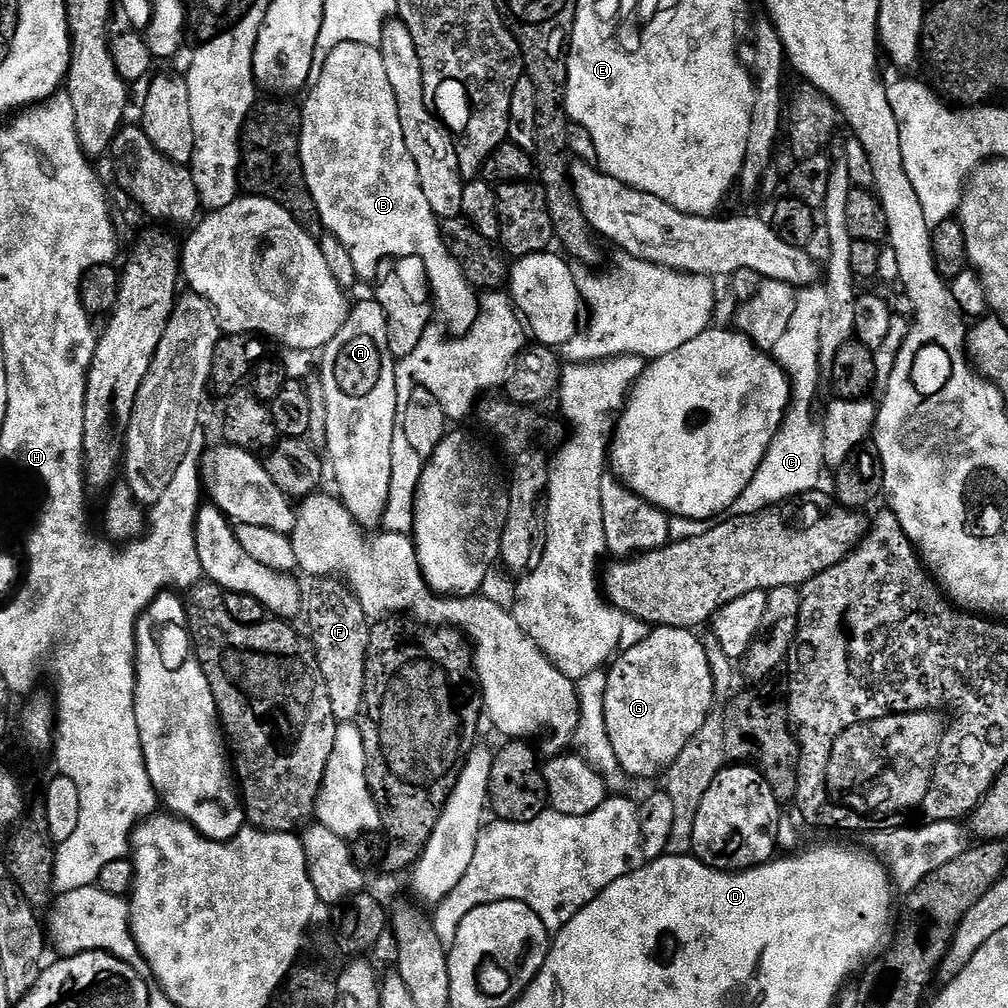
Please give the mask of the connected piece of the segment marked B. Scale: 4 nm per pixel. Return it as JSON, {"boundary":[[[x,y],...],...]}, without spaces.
{"boundary":[[[354,40],[344,41],[338,46],[334,46],[334,50],[330,50],[330,54],[322,66],[322,74],[315,77],[314,83],[307,89],[307,96],[308,101],[302,104],[300,118],[300,157],[302,158],[302,170],[306,174],[306,186],[314,198],[314,206],[320,215],[320,224],[328,227],[336,235],[337,242],[348,251],[348,260],[352,263],[353,270],[364,280],[370,279],[379,270],[380,263],[390,259],[391,256],[420,256],[421,262],[424,263],[422,272],[430,289],[430,300],[438,316],[441,316],[439,319],[451,333],[461,334],[469,331],[480,314],[481,297],[478,295],[477,289],[464,277],[463,270],[445,246],[438,217],[432,213],[430,202],[426,202],[426,194],[422,194],[418,166],[414,162],[414,158],[406,146],[406,138],[402,134],[402,118],[398,118],[398,102],[394,98],[394,86],[390,86],[390,77],[386,75],[386,62],[382,62],[379,47],[375,44],[363,44]]]}

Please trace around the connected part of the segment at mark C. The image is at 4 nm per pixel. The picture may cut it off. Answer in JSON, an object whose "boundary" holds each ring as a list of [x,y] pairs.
{"boundary":[[[815,282],[797,291],[794,318],[790,318],[786,334],[782,334],[774,349],[774,359],[784,367],[792,383],[792,400],[788,404],[782,426],[778,434],[774,434],[754,478],[736,499],[735,515],[752,516],[774,504],[811,493],[817,487],[812,481],[812,450],[824,450],[824,425],[818,408],[816,412],[816,399],[820,396],[822,369],[819,342],[822,338],[822,318],[826,318],[826,306],[830,306],[830,298],[823,283]]]}

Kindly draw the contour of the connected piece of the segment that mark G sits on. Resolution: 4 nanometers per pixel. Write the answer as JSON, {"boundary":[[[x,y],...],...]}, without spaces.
{"boundary":[[[656,626],[649,632],[652,633],[645,640],[638,641],[633,648],[625,647],[611,661],[607,669],[608,685],[604,699],[606,734],[610,734],[610,746],[614,746],[614,754],[618,754],[620,768],[629,777],[641,776],[644,780],[667,772],[682,753],[683,747],[694,738],[711,715],[714,709],[712,700],[717,699],[706,650],[695,631]]]}

